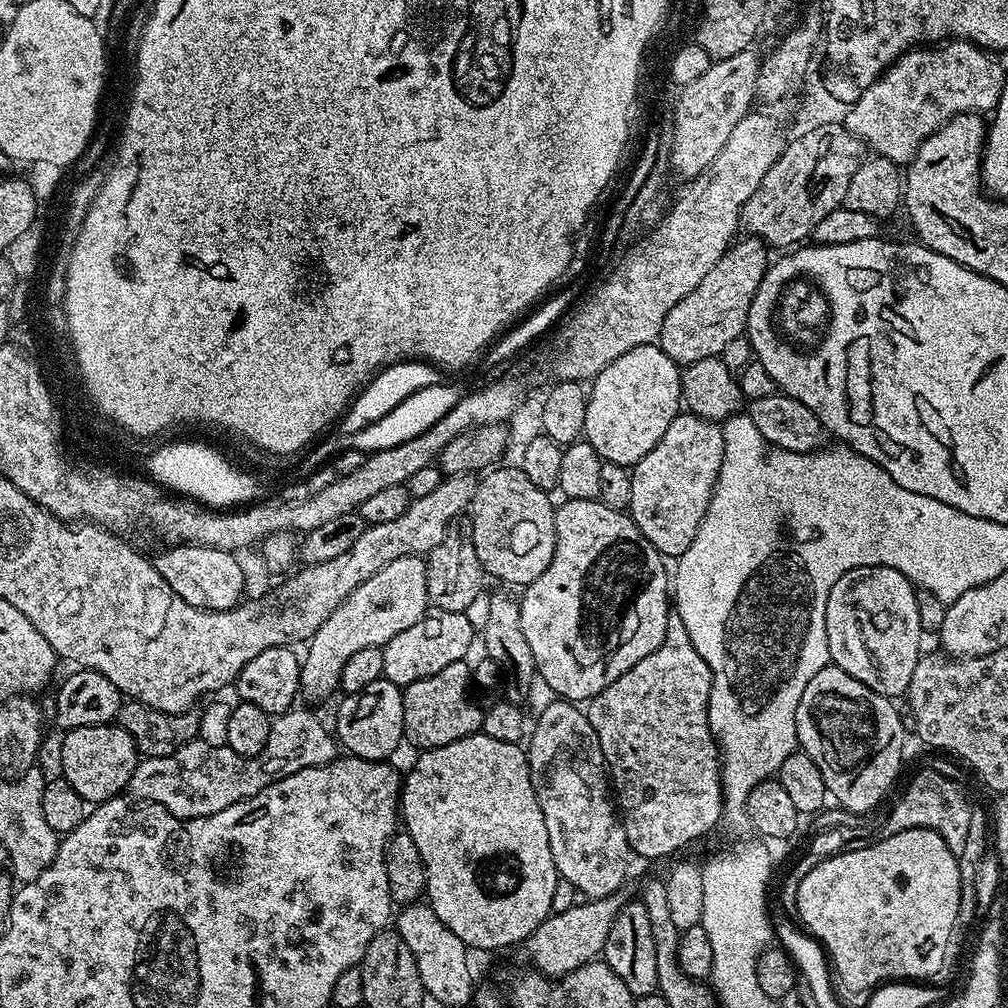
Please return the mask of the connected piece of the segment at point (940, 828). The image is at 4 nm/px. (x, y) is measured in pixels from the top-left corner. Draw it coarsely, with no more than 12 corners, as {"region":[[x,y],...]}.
{"region":[[920,772],[880,828],[934,830],[959,853],[970,834],[964,792]]}

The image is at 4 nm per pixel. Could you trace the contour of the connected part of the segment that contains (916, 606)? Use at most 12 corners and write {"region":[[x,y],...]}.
{"region":[[890,566],[826,598],[829,661],[903,697],[922,655],[920,604]]}

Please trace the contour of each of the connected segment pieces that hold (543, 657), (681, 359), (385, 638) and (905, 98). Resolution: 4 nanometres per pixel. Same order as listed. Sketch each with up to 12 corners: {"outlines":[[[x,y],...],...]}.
{"outlines":[[[601,499],[556,508],[519,597],[536,674],[587,702],[664,644],[665,557]],[[737,239],[666,314],[658,343],[687,366],[745,335],[768,273]],[[424,556],[394,558],[307,641],[303,695],[334,695],[351,656],[429,608]],[[971,40],[903,52],[842,120],[875,155],[911,164],[1006,82]]]}

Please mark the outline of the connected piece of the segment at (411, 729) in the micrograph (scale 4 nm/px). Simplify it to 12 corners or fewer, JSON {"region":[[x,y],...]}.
{"region":[[464,660],[407,685],[404,735],[441,748],[481,731]]}

